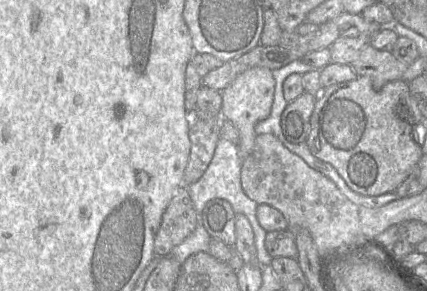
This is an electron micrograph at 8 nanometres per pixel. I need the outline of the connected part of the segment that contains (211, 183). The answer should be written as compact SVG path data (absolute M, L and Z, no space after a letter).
M220 138L218 139L213 158L202 177L197 182L185 187L193 202L196 213L198 214L198 223L200 213L204 209L205 205L212 199L227 200L232 206L235 214L240 213L245 215L249 220L254 233L254 243L257 251L258 263L261 267L271 265L273 258L265 247L267 231L262 228L257 219L258 204L245 194L241 186L242 160L243 158L239 155L238 147L230 141Z

